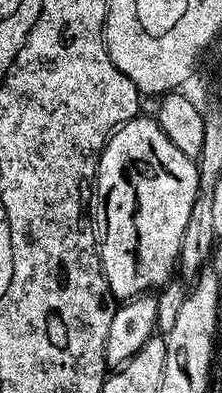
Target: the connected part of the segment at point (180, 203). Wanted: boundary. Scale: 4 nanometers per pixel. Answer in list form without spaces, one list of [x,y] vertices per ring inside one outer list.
[[[139,114],[111,134],[110,141],[106,143],[106,148],[102,152],[102,157],[98,163],[96,183],[92,188],[92,212],[94,208],[94,220],[96,223],[102,224],[102,240],[100,236],[100,247],[96,253],[98,261],[102,264],[102,273],[112,290],[115,301],[125,302],[133,299],[135,296],[153,293],[172,280],[176,269],[179,267],[178,255],[180,254],[181,243],[184,239],[185,226],[188,224],[193,203],[196,201],[197,186],[197,163],[188,154],[184,154],[184,150],[176,150],[176,146],[172,146],[172,142],[168,142],[168,134],[164,134],[164,130],[160,130],[157,119],[150,117],[149,120],[145,114]]]

